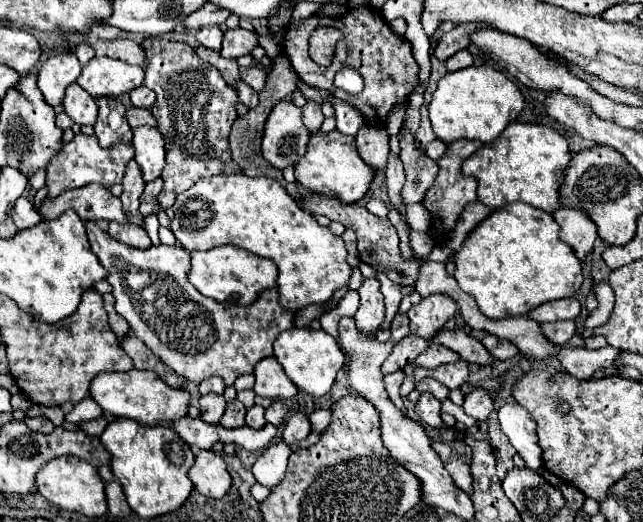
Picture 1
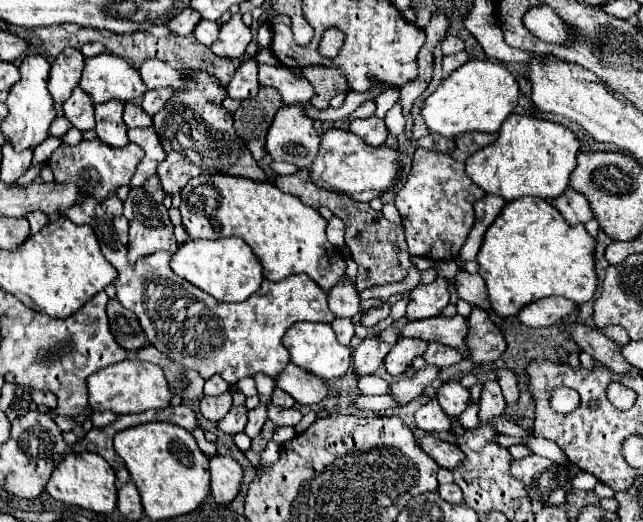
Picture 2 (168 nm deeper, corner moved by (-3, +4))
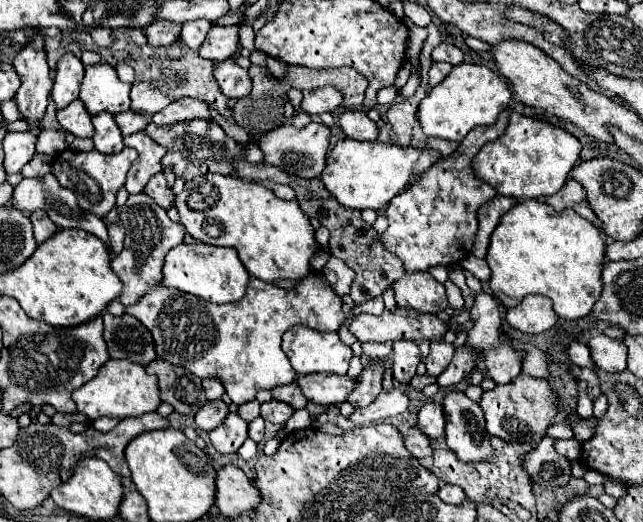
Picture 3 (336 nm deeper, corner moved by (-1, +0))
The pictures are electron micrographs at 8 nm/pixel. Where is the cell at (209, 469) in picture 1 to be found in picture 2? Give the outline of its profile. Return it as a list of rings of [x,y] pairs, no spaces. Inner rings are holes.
[[[213,455],[209,459],[209,473],[213,499],[217,503],[231,503],[241,487],[241,465],[229,455]]]

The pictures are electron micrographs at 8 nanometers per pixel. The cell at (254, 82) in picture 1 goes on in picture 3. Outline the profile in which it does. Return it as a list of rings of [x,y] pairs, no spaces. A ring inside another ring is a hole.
[[[333,85],[319,87],[315,91],[305,91],[303,93],[303,109],[309,115],[319,115],[323,111],[333,113],[341,107],[343,107],[343,93]]]

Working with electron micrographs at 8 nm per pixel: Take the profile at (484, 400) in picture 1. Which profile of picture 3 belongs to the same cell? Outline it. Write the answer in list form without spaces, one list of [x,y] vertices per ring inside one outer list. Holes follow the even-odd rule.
[[[519,373],[513,381],[505,385],[497,385],[491,391],[485,391],[479,401],[485,419],[487,431],[503,441],[517,441],[517,443],[537,443],[545,437],[547,427],[553,423],[553,417],[559,413],[559,399],[551,389],[549,381],[535,379],[525,373]]]

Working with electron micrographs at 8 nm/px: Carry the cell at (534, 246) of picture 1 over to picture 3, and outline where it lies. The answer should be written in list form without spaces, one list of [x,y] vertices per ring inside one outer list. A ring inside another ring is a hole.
[[[537,199],[519,201],[509,213],[505,213],[491,235],[487,251],[487,263],[491,267],[491,291],[507,307],[515,307],[525,295],[539,293],[555,303],[555,313],[563,319],[581,319],[591,313],[595,301],[603,291],[603,261],[605,261],[605,239],[603,229],[577,215],[573,209],[555,211],[551,205]]]

